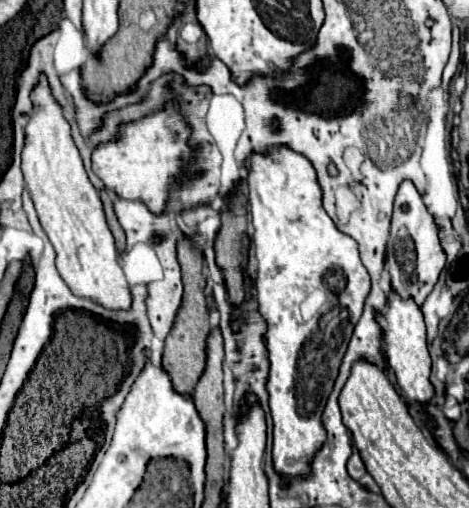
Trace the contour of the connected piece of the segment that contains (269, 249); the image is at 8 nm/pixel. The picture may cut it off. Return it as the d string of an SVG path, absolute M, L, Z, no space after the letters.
M287 147L269 151L267 155L253 155L251 171L247 175L247 189L253 223L251 239L257 259L255 289L259 311L269 323L267 347L271 373L267 391L273 417L273 463L285 477L305 477L309 473L311 457L325 441L321 413L337 379L353 327L361 317L363 301L369 293L369 273L359 259L357 243L349 235L341 233L325 213L317 173L303 155Z

